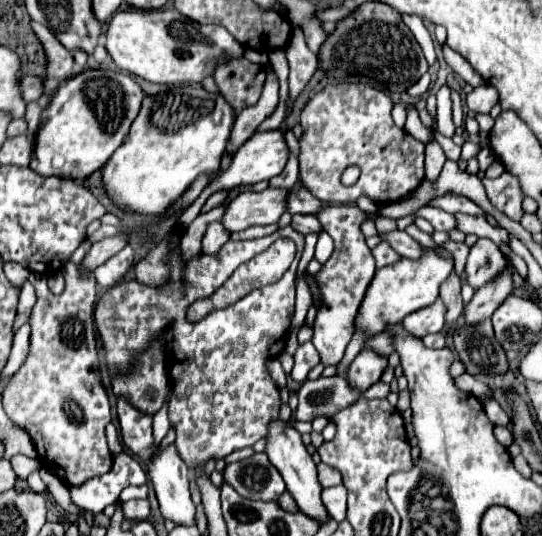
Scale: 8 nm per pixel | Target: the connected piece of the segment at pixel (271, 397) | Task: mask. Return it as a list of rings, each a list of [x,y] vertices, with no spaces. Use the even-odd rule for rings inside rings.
[[[291,226],[277,230],[271,236],[257,238],[257,240],[229,240],[221,246],[217,254],[203,254],[199,252],[191,260],[183,260],[179,242],[167,244],[167,266],[169,266],[169,280],[163,286],[145,286],[137,280],[121,280],[113,288],[109,288],[95,306],[95,326],[99,332],[99,338],[105,348],[105,360],[109,376],[117,374],[129,374],[133,366],[137,364],[139,356],[147,352],[151,342],[163,342],[163,354],[165,354],[165,372],[169,376],[171,384],[171,398],[169,398],[169,420],[175,428],[175,448],[181,456],[181,460],[189,468],[205,466],[209,460],[221,460],[227,454],[253,446],[257,440],[267,436],[267,426],[273,420],[279,420],[279,406],[281,396],[277,384],[271,380],[271,374],[267,370],[267,362],[277,358],[285,346],[287,346],[287,332],[291,328],[293,310],[295,310],[295,270],[301,260],[303,248],[305,248],[305,236],[295,232]],[[289,238],[297,246],[295,260],[291,264],[291,270],[283,274],[283,278],[275,284],[263,286],[241,298],[237,304],[211,312],[205,320],[191,324],[185,318],[187,308],[197,300],[211,296],[225,280],[247,260],[253,256],[265,252],[275,240]]]

